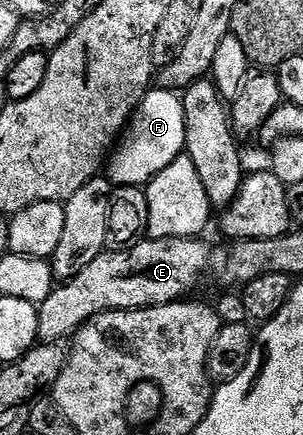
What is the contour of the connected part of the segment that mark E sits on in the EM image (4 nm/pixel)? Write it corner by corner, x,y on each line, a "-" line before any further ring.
164,238
163,240
141,240
132,250
102,252
96,262
92,262
76,278
59,283
54,291
48,294
43,304
38,305
38,338
44,344
56,344
73,337
82,325
101,312
126,312
130,308
155,308
161,304
172,304
181,301
198,284
198,279
210,268
210,248
205,239

